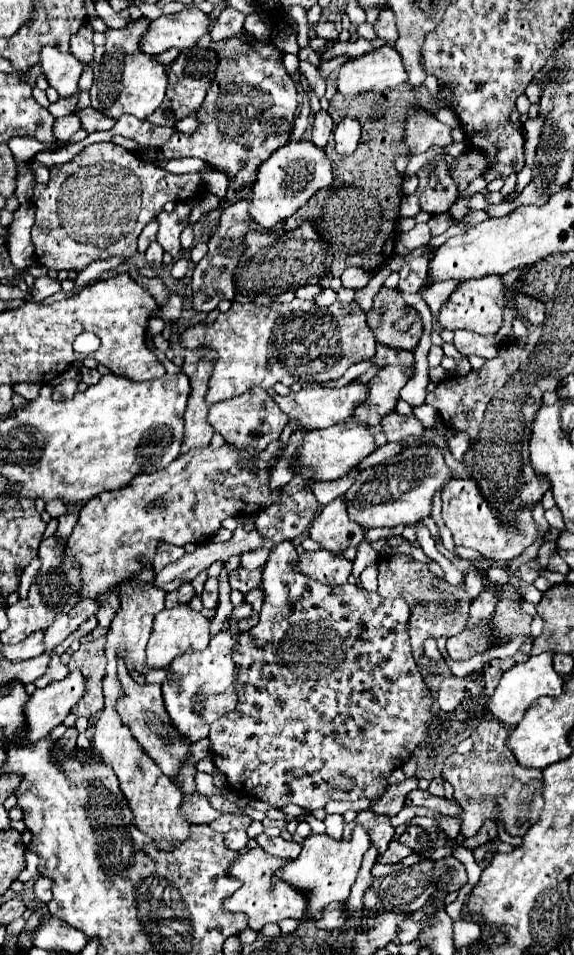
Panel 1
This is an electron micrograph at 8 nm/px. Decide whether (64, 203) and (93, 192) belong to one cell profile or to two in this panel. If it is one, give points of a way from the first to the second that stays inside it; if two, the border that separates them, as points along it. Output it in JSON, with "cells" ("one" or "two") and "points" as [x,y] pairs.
{"cells":"one","points":[[79,203]]}

